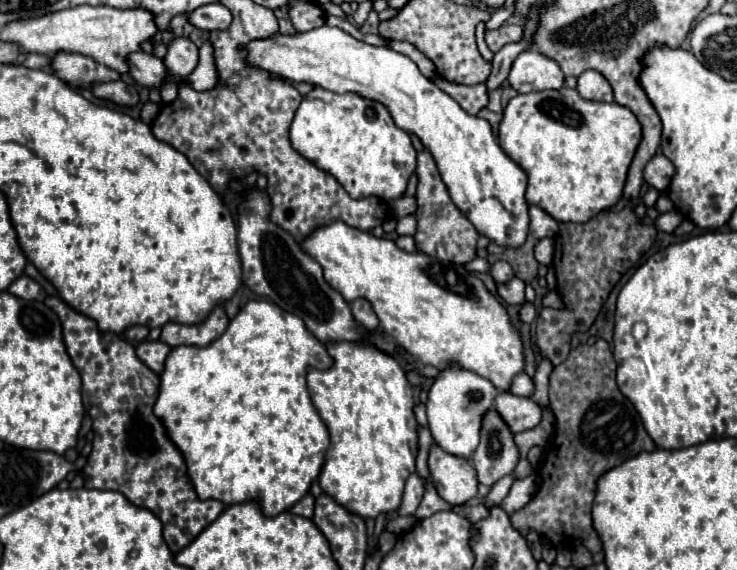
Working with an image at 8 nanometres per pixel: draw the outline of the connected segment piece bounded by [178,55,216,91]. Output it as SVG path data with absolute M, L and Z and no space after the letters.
M204 55L204 65L198 65L192 75L186 75L178 81L188 83L188 87L196 87L196 91L208 91L208 87L216 87L216 65L212 63L212 55Z

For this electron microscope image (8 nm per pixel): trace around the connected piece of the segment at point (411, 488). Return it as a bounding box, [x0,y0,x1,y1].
[398,475,424,515]

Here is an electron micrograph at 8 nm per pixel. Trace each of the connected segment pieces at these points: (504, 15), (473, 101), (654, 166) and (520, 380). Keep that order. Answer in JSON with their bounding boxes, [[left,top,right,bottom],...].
[[486,3,512,31],[434,79,488,115],[644,153,676,191],[510,373,534,397]]

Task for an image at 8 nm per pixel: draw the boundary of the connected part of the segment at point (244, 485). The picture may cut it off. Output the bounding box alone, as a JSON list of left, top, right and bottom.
[154,301,332,517]

